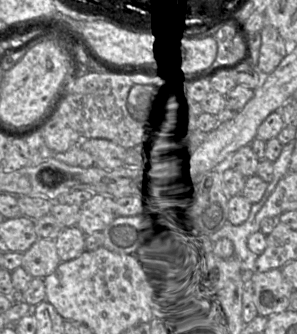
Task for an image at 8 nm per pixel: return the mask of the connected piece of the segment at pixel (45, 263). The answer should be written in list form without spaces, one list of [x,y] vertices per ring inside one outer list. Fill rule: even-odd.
[[[39,238],[23,253],[22,267],[33,278],[45,278],[53,273],[61,262],[55,240]]]

